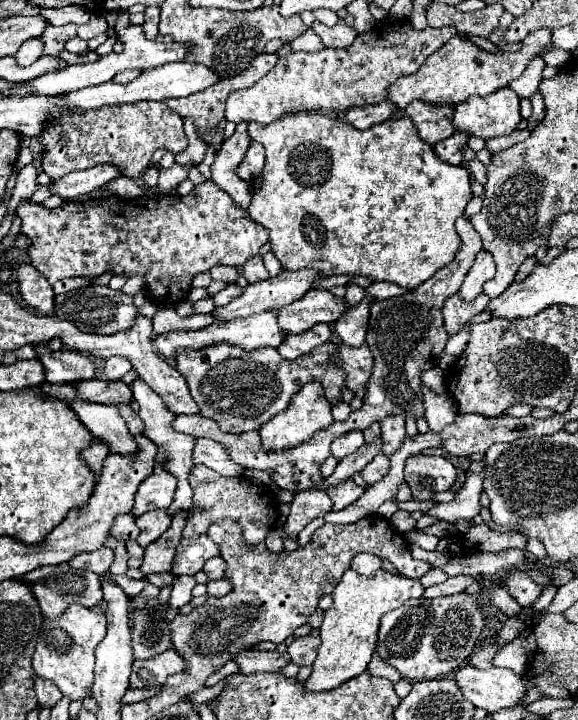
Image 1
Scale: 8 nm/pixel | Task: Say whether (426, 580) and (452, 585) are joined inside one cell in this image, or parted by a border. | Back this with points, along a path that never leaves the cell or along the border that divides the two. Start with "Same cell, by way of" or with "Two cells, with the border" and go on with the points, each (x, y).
Two cells, with the border (425, 590), (431, 586), (437, 586), (437, 584), (443, 584), (449, 577)

